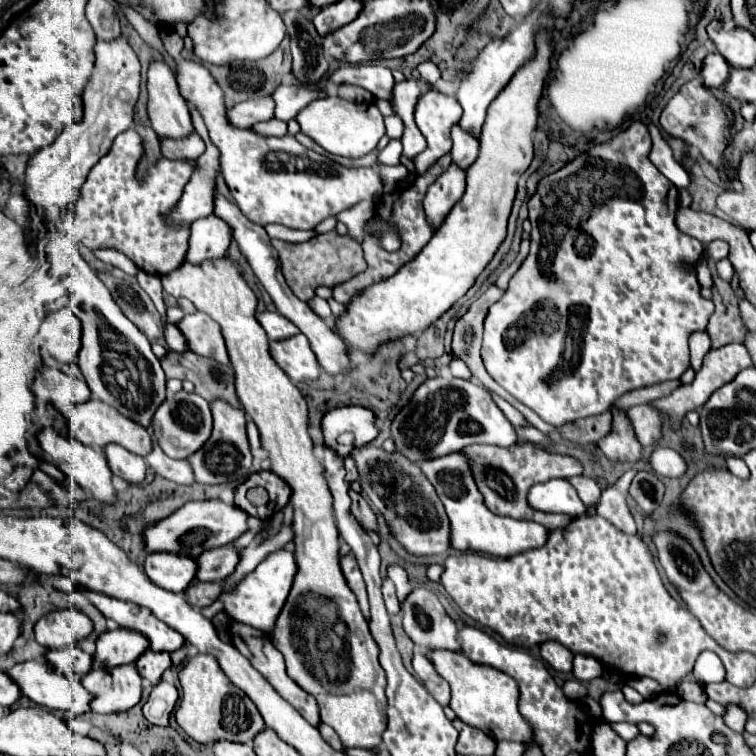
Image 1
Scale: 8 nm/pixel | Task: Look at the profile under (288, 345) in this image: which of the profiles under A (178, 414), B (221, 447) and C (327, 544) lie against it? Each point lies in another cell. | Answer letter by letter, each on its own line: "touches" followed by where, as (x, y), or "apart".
A: apart
B: apart
C: touches (279, 364)

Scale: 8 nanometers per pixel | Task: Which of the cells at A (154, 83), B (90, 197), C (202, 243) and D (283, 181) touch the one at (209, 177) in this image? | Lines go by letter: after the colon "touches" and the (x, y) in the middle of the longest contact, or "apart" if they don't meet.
A: touches (191, 119)
B: touches (178, 201)
C: touches (202, 217)
D: touches (209, 136)

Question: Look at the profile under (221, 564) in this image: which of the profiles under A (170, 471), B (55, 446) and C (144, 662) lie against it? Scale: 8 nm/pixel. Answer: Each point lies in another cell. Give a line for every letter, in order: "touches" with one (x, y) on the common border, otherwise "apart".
A: apart
B: apart
C: apart

